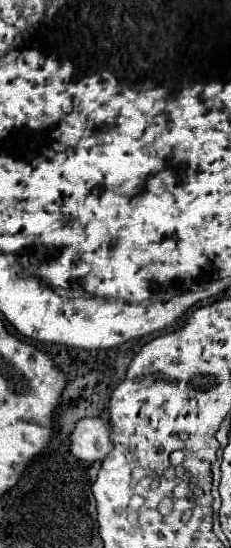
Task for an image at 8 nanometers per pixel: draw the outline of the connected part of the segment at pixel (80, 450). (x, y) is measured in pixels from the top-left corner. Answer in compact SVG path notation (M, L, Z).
M101 417L79 419L69 441L71 441L71 453L77 459L89 463L103 461L113 449L111 423L103 421Z

